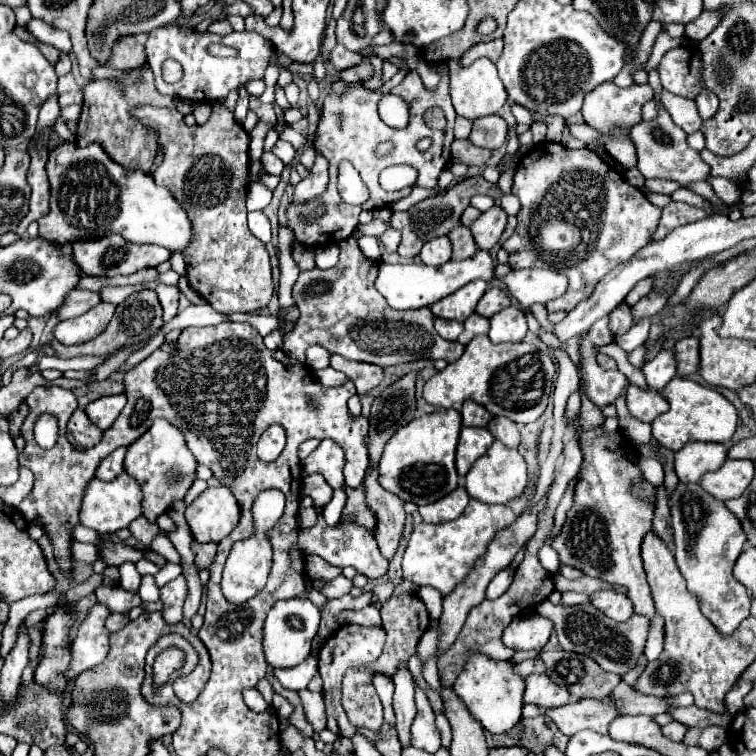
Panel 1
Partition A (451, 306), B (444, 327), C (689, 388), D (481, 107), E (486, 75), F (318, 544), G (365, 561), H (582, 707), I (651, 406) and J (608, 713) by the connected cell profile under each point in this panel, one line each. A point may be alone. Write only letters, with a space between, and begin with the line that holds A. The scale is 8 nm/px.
A
B
C
D E
F G
H J
I

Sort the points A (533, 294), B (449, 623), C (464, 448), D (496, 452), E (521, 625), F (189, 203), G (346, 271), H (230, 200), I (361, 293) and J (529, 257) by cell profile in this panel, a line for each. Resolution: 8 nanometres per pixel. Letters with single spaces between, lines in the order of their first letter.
A
B
C
D
E
F H
G I
J

